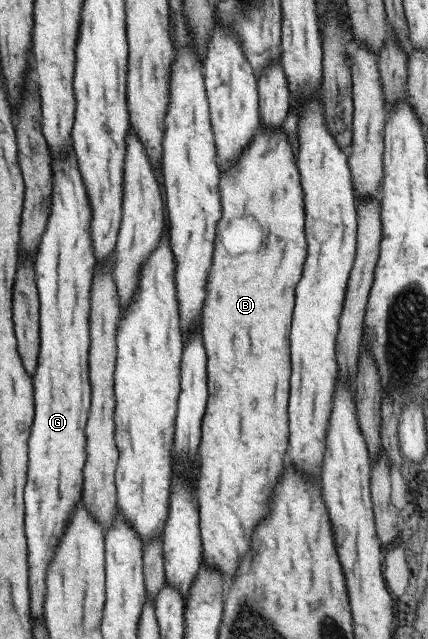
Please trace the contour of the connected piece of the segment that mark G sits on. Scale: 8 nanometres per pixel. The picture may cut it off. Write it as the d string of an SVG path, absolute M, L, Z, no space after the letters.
M75 156L67 160L53 160L53 186L51 186L51 216L47 220L45 236L41 236L33 270L39 294L39 362L33 376L33 400L35 400L35 420L31 424L31 434L27 442L29 462L27 462L27 486L23 492L25 502L25 536L27 536L27 564L29 564L29 610L31 618L43 618L43 598L45 598L45 570L51 560L53 548L57 546L63 528L81 498L81 470L85 464L85 436L83 426L89 412L89 382L87 382L87 348L89 348L89 284L93 274L93 254L89 238L89 202L85 188L81 184L79 172L75 168Z

